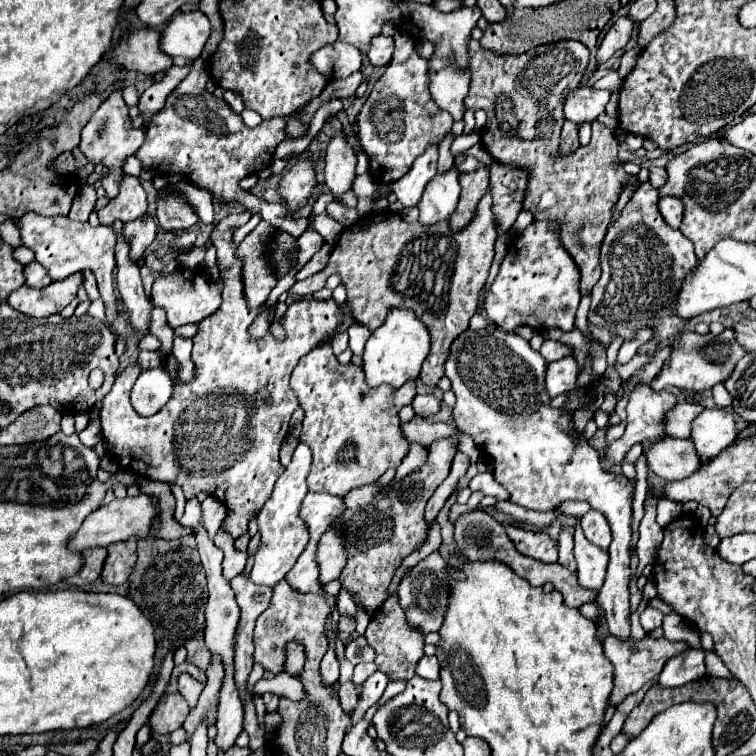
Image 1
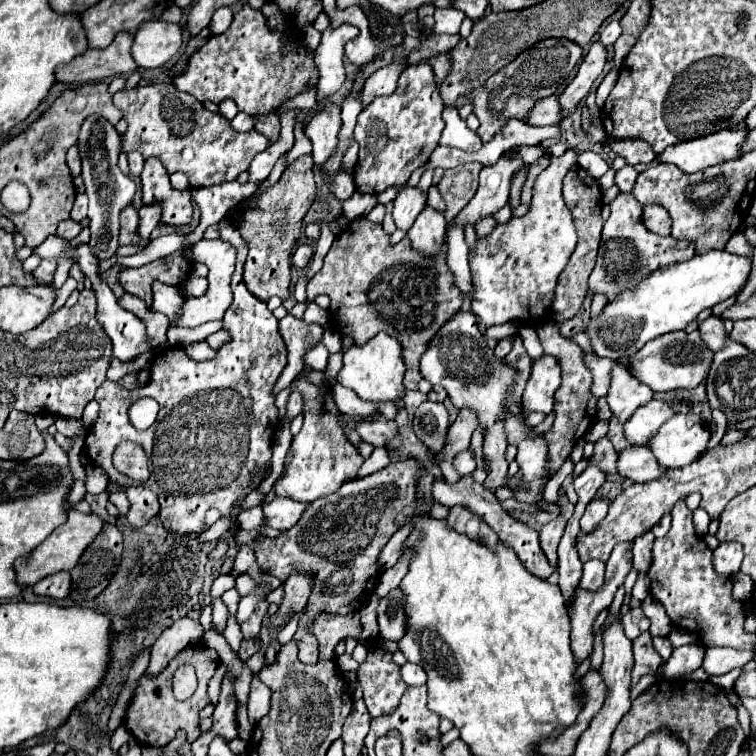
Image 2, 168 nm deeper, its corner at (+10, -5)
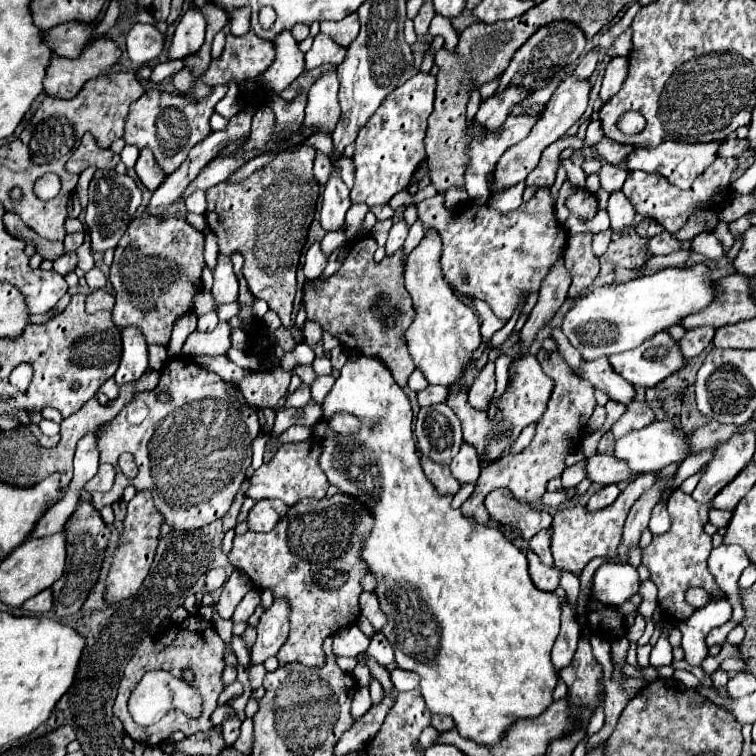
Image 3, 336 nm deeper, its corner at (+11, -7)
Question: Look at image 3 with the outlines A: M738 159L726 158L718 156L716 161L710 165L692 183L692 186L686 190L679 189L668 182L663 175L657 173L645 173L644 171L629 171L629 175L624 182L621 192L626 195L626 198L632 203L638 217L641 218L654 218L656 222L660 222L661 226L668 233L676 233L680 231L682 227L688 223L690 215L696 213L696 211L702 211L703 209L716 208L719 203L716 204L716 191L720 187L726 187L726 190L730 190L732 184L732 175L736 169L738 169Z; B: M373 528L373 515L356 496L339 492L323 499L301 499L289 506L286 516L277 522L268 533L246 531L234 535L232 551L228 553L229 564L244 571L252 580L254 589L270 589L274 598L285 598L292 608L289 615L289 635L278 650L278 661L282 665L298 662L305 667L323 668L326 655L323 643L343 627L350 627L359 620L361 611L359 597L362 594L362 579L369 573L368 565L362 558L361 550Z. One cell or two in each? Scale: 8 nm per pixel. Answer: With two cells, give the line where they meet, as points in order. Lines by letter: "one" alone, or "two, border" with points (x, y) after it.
A: one
B: one

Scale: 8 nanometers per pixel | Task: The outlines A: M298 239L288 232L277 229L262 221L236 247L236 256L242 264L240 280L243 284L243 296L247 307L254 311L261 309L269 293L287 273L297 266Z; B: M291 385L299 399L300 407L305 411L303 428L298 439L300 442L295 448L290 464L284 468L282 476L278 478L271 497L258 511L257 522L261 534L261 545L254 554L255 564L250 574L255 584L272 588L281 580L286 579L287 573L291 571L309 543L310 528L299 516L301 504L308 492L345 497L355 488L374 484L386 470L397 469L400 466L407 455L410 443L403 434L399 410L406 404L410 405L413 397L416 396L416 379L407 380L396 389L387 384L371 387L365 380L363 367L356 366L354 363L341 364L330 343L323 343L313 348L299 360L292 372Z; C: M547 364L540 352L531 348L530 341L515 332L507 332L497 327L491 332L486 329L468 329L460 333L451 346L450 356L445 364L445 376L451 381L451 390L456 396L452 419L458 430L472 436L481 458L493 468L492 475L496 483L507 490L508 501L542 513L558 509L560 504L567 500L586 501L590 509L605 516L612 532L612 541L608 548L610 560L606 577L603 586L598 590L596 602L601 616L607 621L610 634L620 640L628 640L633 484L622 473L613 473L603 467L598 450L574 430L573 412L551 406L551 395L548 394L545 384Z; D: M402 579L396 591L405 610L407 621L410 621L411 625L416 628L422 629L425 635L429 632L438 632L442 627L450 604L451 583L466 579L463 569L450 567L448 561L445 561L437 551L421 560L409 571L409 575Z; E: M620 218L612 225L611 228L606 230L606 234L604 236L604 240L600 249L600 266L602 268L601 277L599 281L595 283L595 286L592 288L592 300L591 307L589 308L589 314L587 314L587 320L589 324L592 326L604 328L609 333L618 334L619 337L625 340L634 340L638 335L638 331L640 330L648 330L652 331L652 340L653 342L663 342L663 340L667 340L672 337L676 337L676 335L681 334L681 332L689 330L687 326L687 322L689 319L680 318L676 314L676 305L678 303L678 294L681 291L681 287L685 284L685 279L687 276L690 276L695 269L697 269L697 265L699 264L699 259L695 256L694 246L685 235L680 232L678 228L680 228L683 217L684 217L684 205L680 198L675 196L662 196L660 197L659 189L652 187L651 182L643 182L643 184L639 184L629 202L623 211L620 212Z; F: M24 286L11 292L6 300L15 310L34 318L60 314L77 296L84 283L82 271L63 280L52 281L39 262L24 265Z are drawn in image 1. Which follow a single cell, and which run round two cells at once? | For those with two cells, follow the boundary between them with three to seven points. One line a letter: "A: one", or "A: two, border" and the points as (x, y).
A: two, border (276, 229), (268, 236), (264, 243), (262, 254), (268, 269), (277, 279)
B: two, border (300, 442), (304, 442), (311, 451), (311, 465), (306, 475), (306, 483), (310, 491)
C: one
D: one
E: two, border (660, 197), (657, 205), (658, 210), (662, 217), (672, 227), (677, 229)
F: two, border (52, 281), (43, 287), (37, 288), (24, 285)

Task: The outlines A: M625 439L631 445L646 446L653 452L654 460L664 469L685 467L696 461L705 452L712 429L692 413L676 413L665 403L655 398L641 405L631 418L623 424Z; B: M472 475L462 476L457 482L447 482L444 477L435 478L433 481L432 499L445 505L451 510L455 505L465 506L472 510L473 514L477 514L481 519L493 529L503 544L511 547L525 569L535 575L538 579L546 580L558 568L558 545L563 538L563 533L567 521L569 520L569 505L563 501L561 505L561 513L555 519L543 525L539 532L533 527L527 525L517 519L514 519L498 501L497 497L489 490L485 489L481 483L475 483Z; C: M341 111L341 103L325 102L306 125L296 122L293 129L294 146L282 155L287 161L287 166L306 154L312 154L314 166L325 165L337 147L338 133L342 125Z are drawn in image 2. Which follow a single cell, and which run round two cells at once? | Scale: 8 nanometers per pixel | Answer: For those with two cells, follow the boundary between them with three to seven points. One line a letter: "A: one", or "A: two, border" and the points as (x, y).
A: two, border (675, 414), (653, 432), (645, 443), (646, 445)
B: two, border (538, 532), (541, 551), (548, 562), (555, 568)
C: two, border (305, 125), (302, 130), (311, 144), (312, 153)

